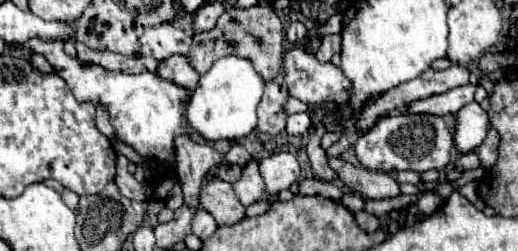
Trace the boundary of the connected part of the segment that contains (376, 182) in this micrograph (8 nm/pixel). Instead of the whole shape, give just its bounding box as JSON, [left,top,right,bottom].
[330,159,400,199]

